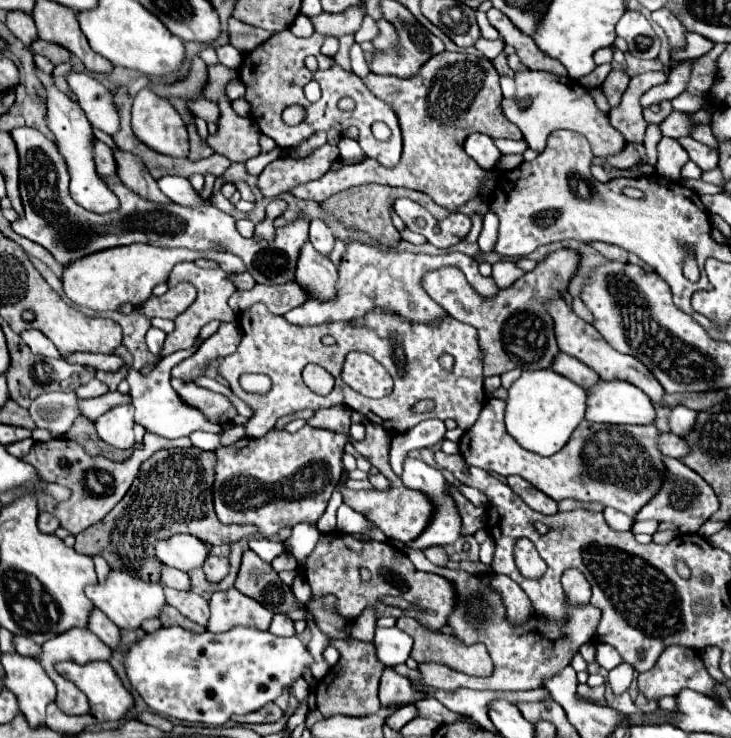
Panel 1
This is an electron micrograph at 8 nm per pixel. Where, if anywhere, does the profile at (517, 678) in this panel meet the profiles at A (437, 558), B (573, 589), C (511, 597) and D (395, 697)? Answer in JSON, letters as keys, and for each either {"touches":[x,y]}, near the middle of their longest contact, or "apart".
{"A":{"touches":[430,560]},"B":{"touches":[574,602]},"C":{"touches":[504,604]},"D":{"touches":[412,687]}}

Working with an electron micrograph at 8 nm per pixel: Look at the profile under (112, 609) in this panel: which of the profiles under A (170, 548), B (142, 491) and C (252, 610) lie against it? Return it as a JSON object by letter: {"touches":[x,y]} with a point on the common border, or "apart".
{"A":"apart","B":{"touches":[135,575]},"C":"apart"}

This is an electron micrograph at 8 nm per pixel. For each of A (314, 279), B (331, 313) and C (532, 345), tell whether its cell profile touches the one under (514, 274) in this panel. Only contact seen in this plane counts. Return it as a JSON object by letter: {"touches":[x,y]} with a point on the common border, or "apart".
{"A":"apart","B":{"touches":[495,283]},"C":{"touches":[513,283]}}

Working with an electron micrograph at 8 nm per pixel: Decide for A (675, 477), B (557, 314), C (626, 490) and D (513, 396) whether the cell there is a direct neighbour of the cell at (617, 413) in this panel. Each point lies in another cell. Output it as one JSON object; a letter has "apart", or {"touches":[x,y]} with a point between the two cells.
{"A":"apart","B":{"touches":[629,383]},"C":{"touches":[617,423]},"D":{"touches":[585,404]}}

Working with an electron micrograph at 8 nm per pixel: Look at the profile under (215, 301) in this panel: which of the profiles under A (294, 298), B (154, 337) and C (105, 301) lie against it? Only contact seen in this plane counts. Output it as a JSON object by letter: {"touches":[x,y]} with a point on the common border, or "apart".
{"A":{"touches":[229,305]},"B":{"touches":[163,345]},"C":{"touches":[176,264]}}

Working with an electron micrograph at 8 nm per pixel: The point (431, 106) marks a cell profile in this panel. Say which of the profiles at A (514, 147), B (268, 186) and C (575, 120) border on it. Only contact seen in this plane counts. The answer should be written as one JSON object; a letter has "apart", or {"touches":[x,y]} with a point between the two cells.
{"A":{"touches":[507,138]},"B":{"touches":[309,181]},"C":{"touches":[508,119]}}

